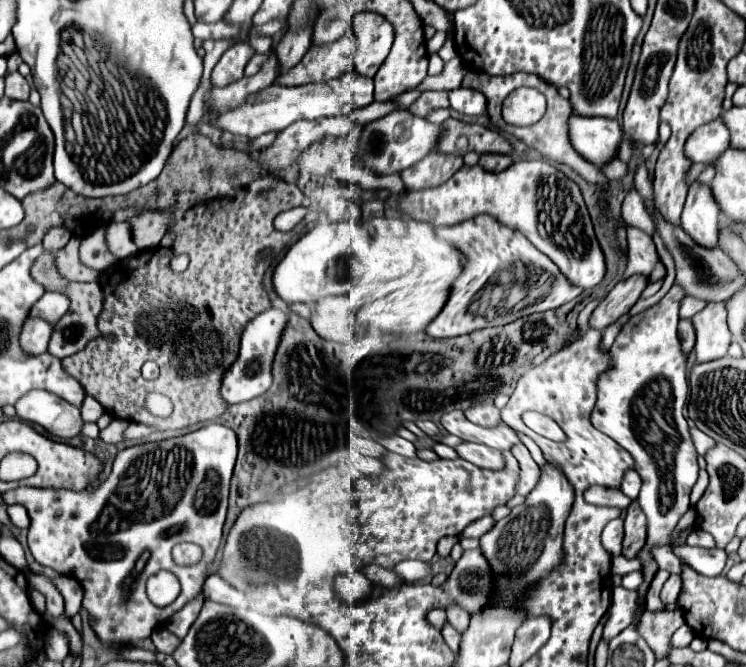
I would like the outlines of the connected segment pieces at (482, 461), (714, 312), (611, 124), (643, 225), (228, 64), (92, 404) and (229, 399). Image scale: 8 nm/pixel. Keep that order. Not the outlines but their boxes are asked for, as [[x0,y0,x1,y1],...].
[[456,443,504,469],[692,301,730,361],[568,113,622,165],[622,189,654,235],[212,45,266,87],[80,395,104,423],[220,309,288,403]]

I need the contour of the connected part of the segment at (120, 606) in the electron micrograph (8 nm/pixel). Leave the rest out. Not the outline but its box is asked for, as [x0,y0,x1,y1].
[4,423,236,647]

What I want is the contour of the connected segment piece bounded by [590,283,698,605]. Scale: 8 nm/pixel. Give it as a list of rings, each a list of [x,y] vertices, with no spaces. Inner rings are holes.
[[[674,283],[656,305],[628,319],[608,351],[610,369],[600,373],[596,381],[598,399],[590,415],[590,421],[598,431],[612,437],[632,455],[634,469],[642,477],[638,501],[648,517],[648,537],[646,545],[636,555],[642,561],[644,575],[644,581],[636,591],[640,605],[646,603],[646,591],[652,577],[658,573],[658,563],[650,551],[658,545],[670,545],[676,523],[690,509],[690,491],[698,479],[696,449],[682,415],[688,397],[688,357],[680,349],[676,327],[680,301],[684,297],[686,291]]]

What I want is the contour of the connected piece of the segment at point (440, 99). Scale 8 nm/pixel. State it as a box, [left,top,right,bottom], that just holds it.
[410,93,448,117]

